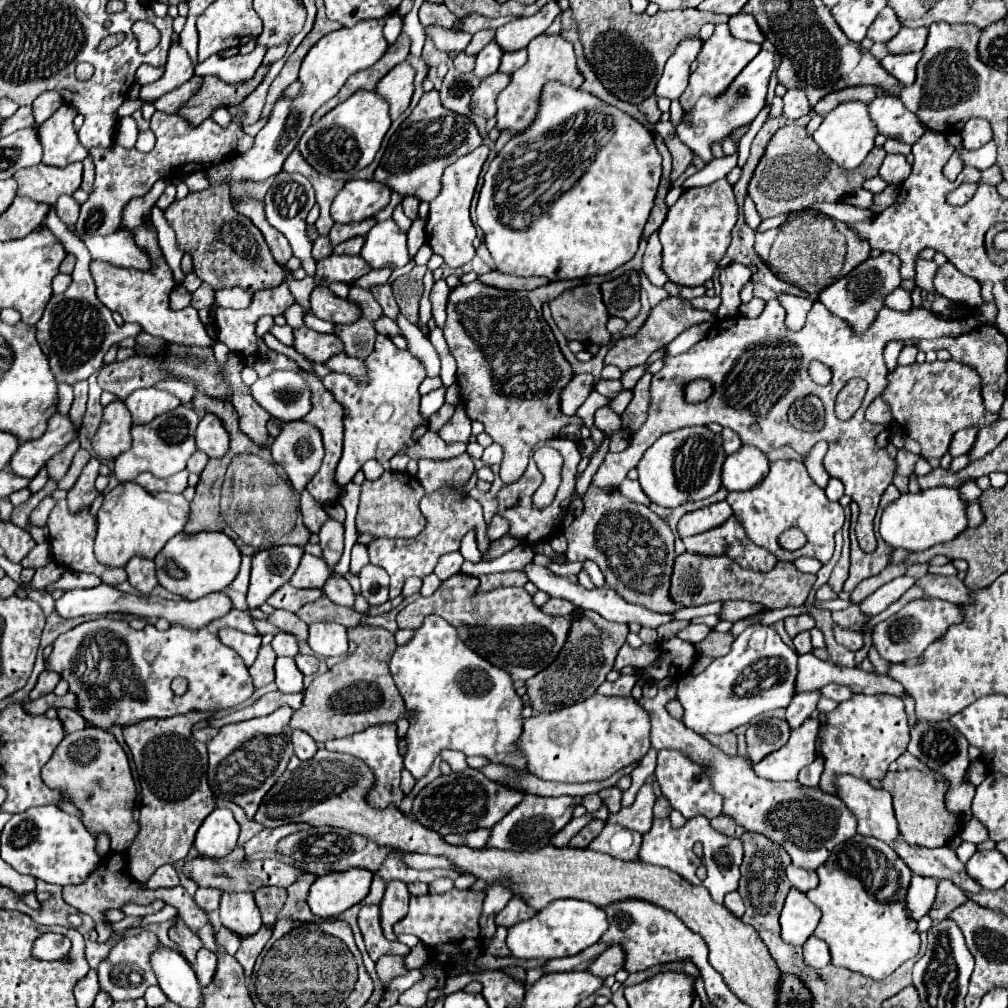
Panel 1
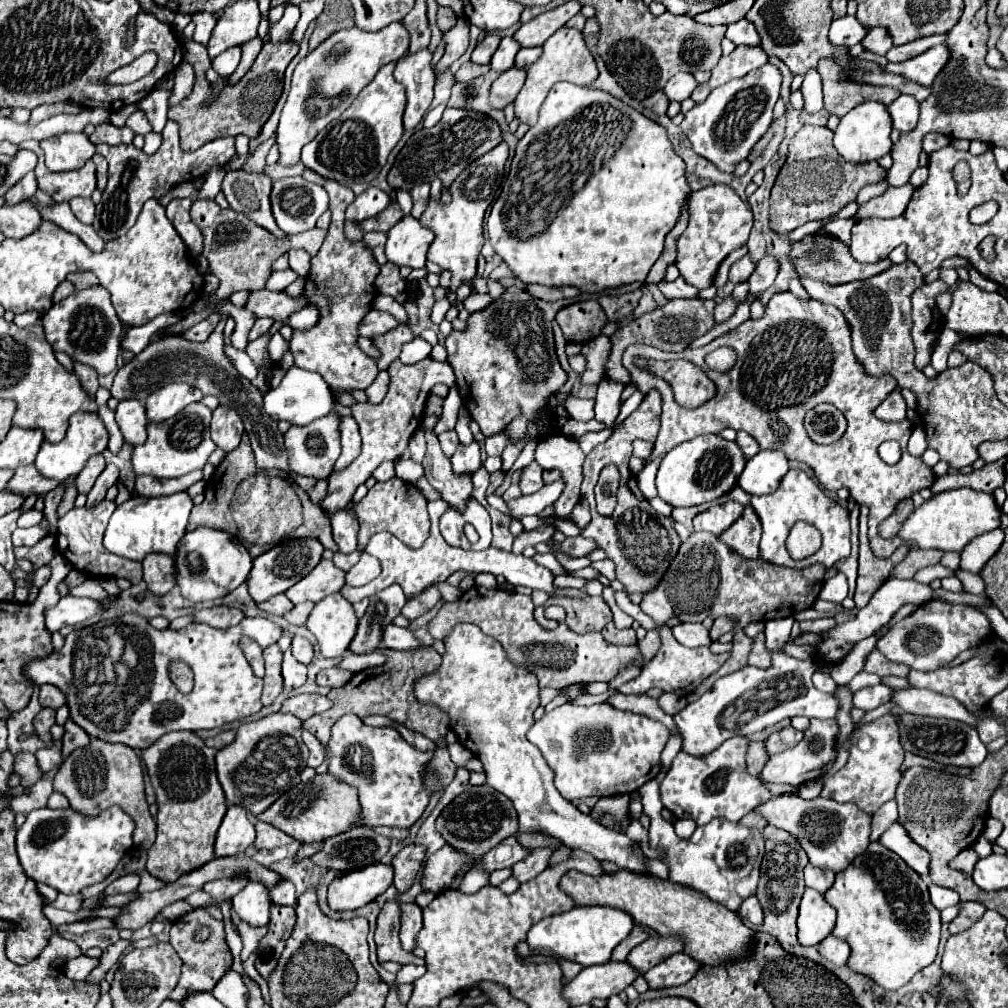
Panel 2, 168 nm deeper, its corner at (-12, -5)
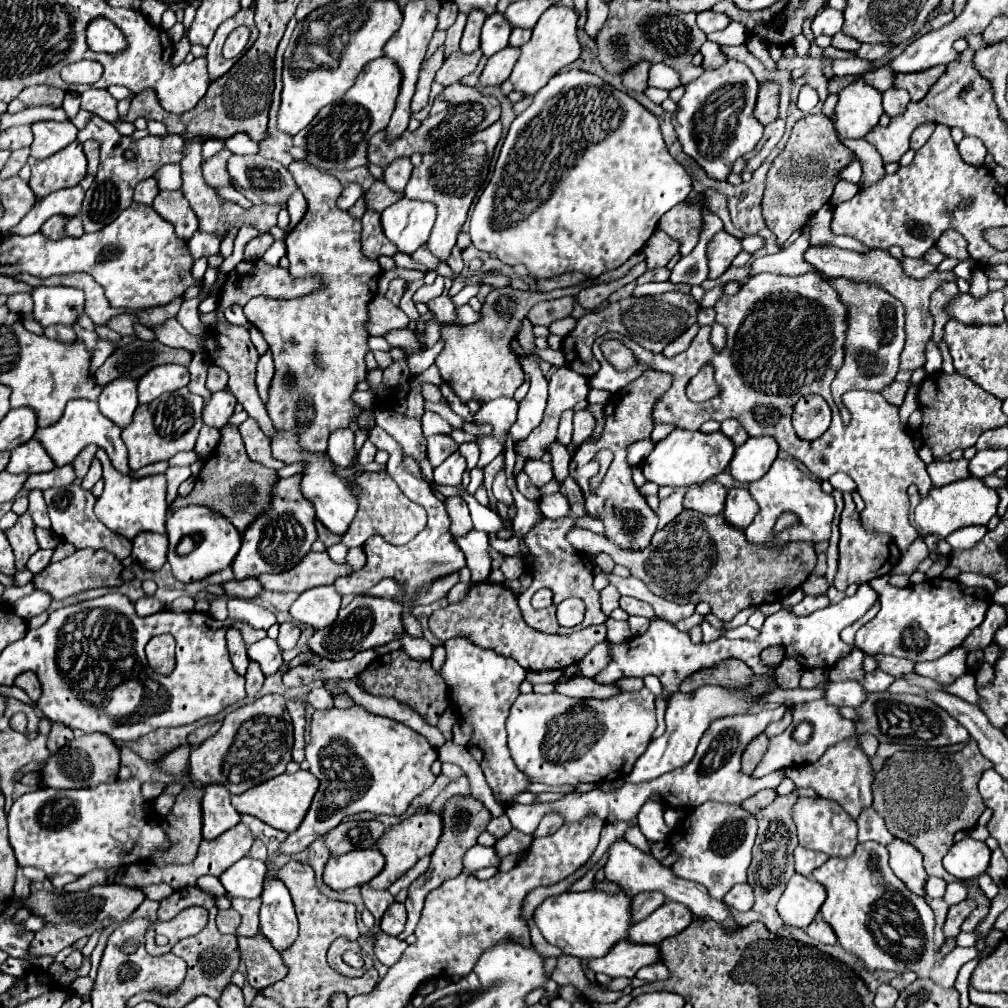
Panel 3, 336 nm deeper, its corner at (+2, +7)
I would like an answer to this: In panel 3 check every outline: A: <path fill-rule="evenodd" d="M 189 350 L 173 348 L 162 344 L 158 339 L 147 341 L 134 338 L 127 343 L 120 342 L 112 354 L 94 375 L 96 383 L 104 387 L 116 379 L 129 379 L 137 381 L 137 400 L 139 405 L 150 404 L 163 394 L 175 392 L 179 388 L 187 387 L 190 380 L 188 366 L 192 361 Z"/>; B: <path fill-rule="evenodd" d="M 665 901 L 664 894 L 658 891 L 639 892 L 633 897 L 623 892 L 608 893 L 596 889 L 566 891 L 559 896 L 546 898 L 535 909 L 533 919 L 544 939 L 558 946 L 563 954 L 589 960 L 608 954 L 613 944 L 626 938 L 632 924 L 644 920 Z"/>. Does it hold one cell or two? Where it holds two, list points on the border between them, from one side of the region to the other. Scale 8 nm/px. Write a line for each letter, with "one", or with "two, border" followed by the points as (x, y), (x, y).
A: two, border (187, 367), (177, 363), (156, 365), (146, 371), (137, 381)
B: two, border (631, 897), (628, 910), (630, 925)

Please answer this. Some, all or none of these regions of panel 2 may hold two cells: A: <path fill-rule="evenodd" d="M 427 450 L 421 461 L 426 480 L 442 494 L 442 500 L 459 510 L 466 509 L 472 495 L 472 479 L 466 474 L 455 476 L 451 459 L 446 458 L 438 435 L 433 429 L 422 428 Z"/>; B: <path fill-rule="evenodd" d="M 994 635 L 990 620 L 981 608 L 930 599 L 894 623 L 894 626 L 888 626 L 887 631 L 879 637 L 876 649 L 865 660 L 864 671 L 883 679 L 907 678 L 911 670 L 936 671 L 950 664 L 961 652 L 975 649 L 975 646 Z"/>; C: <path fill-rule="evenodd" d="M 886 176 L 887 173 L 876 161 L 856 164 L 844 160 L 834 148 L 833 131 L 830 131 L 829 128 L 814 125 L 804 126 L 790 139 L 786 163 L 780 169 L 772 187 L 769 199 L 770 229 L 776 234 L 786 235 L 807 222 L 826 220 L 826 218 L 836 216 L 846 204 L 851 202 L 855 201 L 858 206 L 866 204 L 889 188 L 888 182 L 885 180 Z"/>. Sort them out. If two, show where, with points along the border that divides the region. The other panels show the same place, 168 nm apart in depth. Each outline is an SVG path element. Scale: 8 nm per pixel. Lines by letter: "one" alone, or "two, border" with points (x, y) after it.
A: one
B: two, border (876, 649), (891, 661), (905, 663), (911, 669)
C: two, border (884, 180), (881, 179), (877, 182), (869, 183), (861, 188), (855, 196), (855, 201)

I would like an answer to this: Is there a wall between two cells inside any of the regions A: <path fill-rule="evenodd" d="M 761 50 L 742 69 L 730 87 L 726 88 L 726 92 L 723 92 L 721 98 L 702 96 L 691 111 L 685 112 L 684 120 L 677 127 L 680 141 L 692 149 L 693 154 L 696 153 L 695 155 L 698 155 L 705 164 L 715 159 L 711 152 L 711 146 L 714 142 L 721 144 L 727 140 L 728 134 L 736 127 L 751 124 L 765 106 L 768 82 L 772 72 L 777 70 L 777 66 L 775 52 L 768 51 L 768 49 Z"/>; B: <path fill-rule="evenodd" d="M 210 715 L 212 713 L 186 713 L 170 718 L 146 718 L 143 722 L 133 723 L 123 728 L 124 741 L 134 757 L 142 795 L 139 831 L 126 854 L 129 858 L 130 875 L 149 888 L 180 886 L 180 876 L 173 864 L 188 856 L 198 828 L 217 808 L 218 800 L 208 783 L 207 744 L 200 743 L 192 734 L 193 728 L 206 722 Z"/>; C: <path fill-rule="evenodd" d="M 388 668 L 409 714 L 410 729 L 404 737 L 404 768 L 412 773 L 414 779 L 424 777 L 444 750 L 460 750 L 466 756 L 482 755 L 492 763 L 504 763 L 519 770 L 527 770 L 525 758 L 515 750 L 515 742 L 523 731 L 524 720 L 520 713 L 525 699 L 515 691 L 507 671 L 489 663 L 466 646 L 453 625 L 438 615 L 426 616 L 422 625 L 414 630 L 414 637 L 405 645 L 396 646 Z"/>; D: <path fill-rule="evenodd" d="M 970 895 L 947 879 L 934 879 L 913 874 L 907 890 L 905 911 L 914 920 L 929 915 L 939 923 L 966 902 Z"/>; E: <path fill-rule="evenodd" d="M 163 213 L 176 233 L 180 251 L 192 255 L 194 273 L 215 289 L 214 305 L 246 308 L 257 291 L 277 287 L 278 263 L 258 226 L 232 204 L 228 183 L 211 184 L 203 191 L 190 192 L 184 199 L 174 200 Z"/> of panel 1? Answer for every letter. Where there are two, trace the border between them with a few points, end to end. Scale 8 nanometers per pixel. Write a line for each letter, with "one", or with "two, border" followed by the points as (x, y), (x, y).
A: one
B: two, border (172, 864), (162, 864), (145, 882)
C: one
D: two, border (937, 880), (935, 896), (927, 914)
E: two, border (215, 290), (238, 285), (252, 294)

